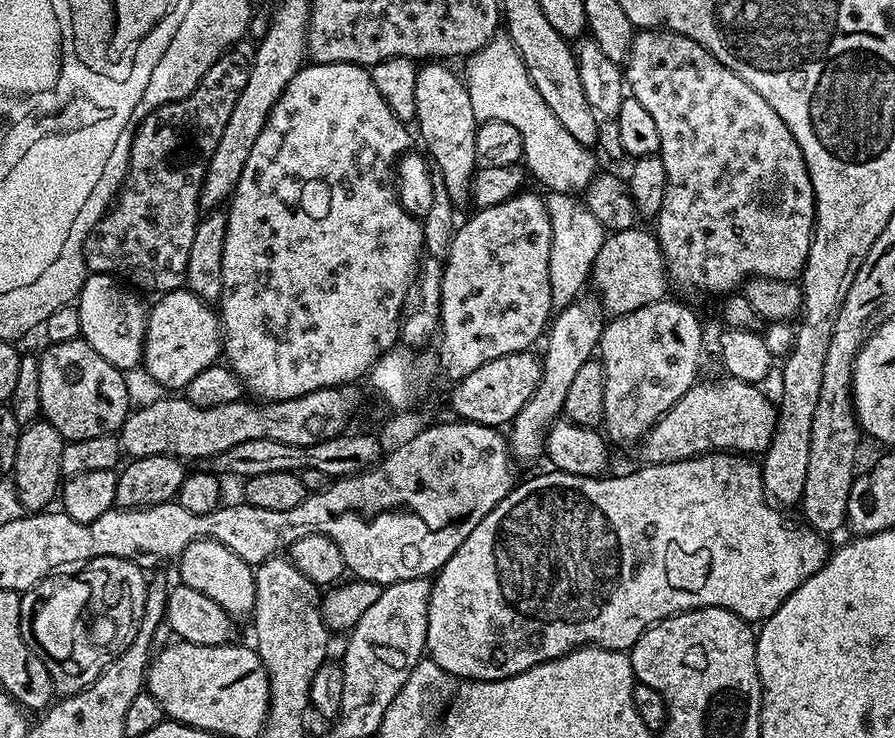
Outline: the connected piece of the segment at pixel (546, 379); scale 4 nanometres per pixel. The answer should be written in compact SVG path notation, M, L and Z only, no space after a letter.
M581 295L551 317L550 327L543 341L545 344L540 361L540 381L534 394L530 394L530 402L526 402L522 410L518 410L506 432L508 451L511 452L513 461L520 463L521 460L522 463L528 464L539 456L541 459L545 435L550 425L563 413L566 394L574 377L587 360L593 359L597 351L600 335L604 332L606 316L599 299L595 295L588 295Z

